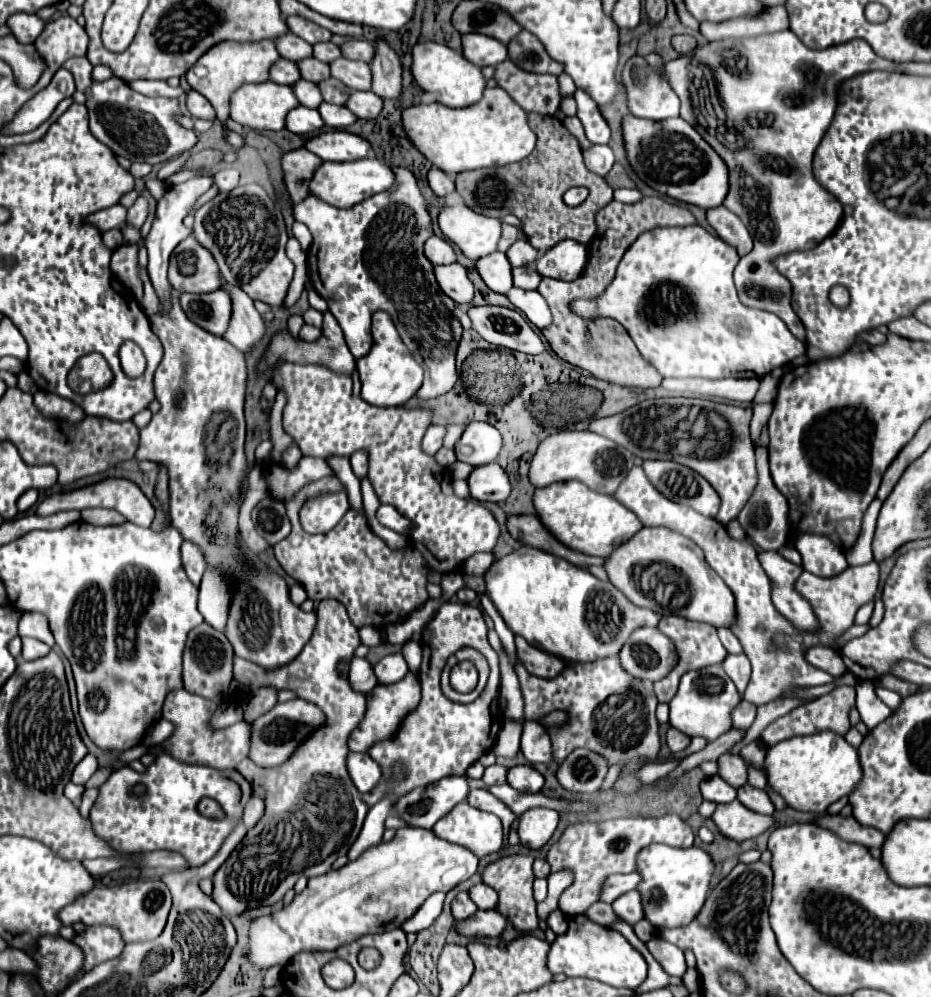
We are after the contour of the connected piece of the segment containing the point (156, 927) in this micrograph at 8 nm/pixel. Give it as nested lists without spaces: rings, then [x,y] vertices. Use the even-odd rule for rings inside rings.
[[[135,880],[135,882],[125,882],[121,886],[95,886],[89,890],[89,894],[81,894],[77,902],[71,902],[57,914],[63,924],[73,924],[73,922],[83,922],[85,926],[93,924],[109,924],[121,930],[125,942],[137,942],[137,940],[153,940],[157,938],[165,924],[167,916],[171,910],[171,894],[169,888],[161,880]]]

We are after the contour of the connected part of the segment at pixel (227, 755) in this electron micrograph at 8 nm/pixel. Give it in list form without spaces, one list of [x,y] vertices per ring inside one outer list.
[[[183,688],[169,692],[163,706],[163,718],[169,718],[169,722],[173,722],[177,730],[173,730],[173,734],[163,742],[165,752],[173,754],[173,758],[181,758],[181,762],[197,762],[203,766],[213,766],[217,770],[235,768],[243,758],[247,758],[251,726],[247,720],[241,720],[229,728],[213,730],[209,726],[209,716],[213,716],[213,712],[215,712],[213,700],[205,700]]]

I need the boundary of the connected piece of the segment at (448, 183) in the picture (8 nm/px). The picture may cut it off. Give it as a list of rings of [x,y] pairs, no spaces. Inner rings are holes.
[[[431,168],[429,170],[429,174],[427,174],[427,182],[429,182],[429,186],[431,186],[431,190],[437,194],[437,196],[445,196],[445,194],[449,194],[449,192],[453,192],[455,190],[455,182],[443,172],[443,170],[439,170],[439,168]]]

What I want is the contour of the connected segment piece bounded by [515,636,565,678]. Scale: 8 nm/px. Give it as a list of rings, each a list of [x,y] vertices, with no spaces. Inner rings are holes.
[[[515,636],[515,642],[517,642],[517,656],[519,656],[521,664],[533,676],[539,676],[539,678],[555,678],[555,674],[559,674],[563,670],[565,662],[561,658],[533,648],[521,636]]]

